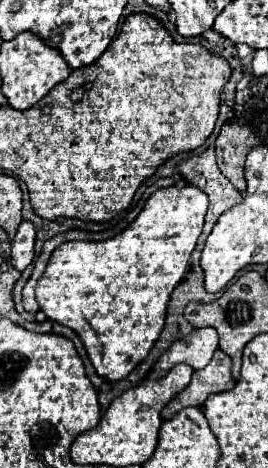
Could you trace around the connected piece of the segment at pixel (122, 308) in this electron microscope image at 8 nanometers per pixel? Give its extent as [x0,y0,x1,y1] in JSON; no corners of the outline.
[35,185,207,381]

